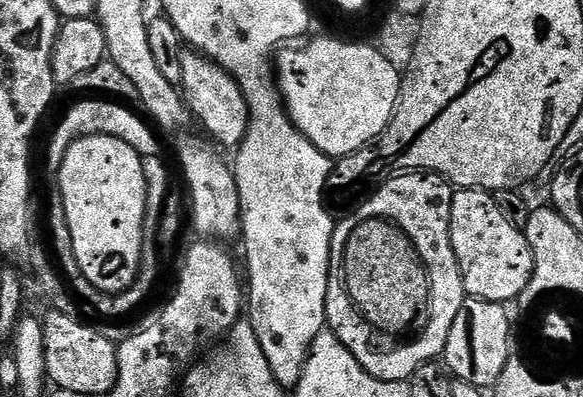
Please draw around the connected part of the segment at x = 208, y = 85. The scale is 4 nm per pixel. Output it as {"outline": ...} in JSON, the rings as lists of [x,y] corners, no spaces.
{"outline":[[[185,49],[182,50],[181,55],[183,75],[179,87],[183,92],[183,98],[191,112],[192,118],[196,122],[198,119],[205,126],[205,131],[214,139],[214,141],[212,140],[214,144],[222,143],[223,146],[230,147],[230,149],[240,147],[242,141],[245,140],[246,133],[249,131],[249,106],[239,89],[239,85],[218,63],[208,59],[200,51]]]}

